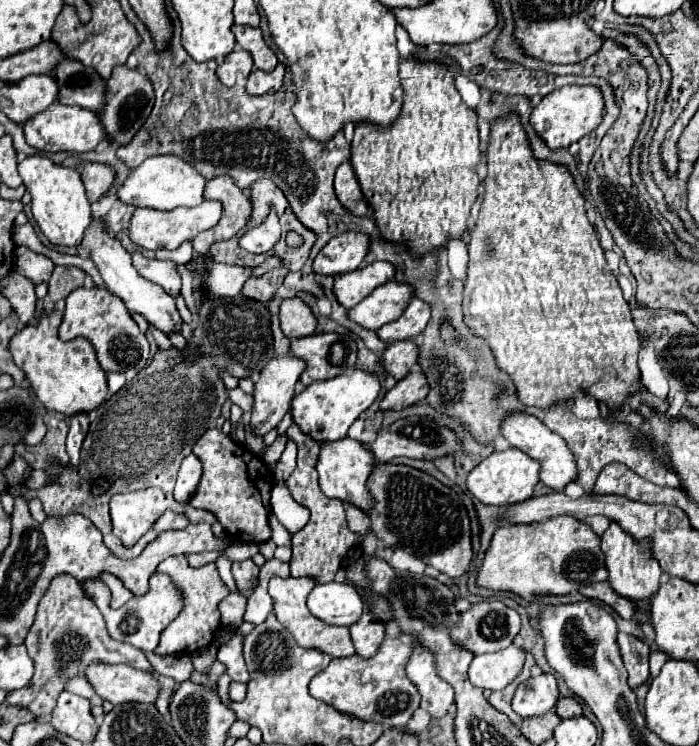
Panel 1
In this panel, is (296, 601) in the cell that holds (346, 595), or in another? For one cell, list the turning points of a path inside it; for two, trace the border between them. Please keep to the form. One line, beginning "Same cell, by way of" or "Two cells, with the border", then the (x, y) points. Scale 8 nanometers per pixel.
Two cells, with the border (317, 585), (308, 594), (306, 602), (308, 610), (316, 618), (326, 622), (326, 624), (347, 627)

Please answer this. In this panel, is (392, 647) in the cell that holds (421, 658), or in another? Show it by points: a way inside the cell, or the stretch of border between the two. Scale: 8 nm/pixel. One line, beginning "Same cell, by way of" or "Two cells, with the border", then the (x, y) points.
Two cells, with the border (406, 728), (408, 721), (418, 709), (421, 700), (418, 689), (406, 676), (405, 671), (406, 662), (412, 653), (410, 640)

